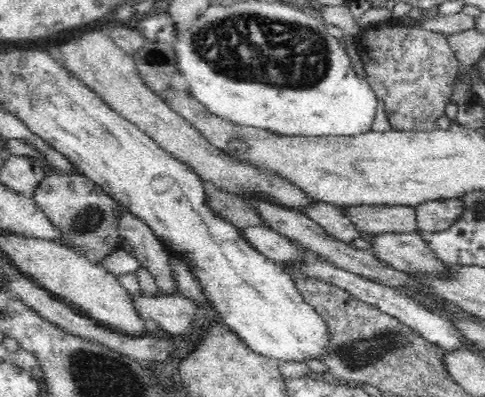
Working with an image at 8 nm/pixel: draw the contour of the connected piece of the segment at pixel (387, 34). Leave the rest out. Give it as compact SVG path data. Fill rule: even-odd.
M396 18L368 25L355 37L367 80L377 99L384 103L391 130L434 131L438 117L451 103L458 59L448 45L447 35L420 29L397 27Z

